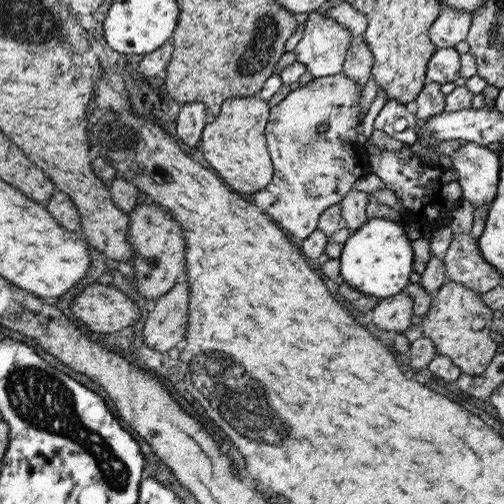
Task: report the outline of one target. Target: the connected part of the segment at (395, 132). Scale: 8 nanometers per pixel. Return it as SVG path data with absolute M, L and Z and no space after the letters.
M395 100L386 102L373 120L373 128L388 134L389 138L411 146L415 143L417 119L412 108L403 106Z

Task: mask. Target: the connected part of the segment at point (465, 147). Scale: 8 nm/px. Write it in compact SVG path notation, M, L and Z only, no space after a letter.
M462 142L461 148L457 148L450 158L462 198L473 203L475 208L480 204L489 206L499 180L498 157L482 145Z

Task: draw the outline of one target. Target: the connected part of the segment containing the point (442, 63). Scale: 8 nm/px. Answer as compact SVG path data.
M440 48L431 55L425 71L425 82L440 86L459 78L460 55L451 48Z

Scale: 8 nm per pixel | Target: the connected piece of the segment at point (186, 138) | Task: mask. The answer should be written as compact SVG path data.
M201 102L182 105L175 120L177 138L187 146L198 146L203 127L207 124L205 114L205 106Z

